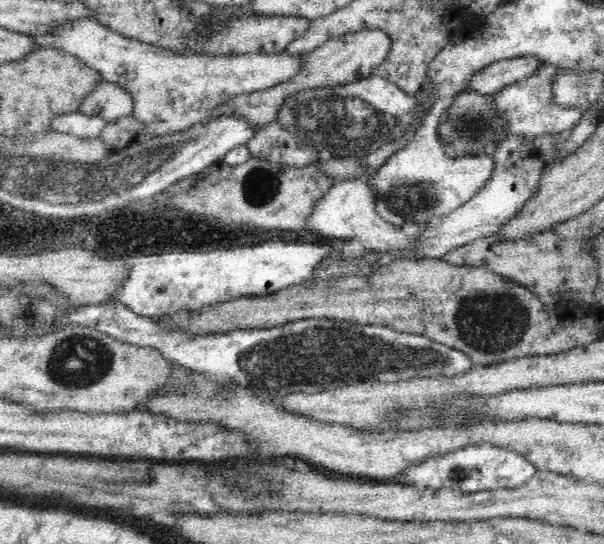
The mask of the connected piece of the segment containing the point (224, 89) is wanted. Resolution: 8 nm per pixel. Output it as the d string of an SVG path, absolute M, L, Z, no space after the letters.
M79 18L69 21L58 30L50 30L46 34L31 36L37 48L52 47L63 53L72 54L84 64L96 69L106 82L113 82L131 94L134 104L131 116L137 118L145 126L145 134L167 135L197 122L204 121L211 111L220 104L236 98L238 94L250 94L258 90L266 90L286 82L298 74L300 70L300 55L283 53L272 54L239 54L239 55L206 55L188 51L173 51L156 45L151 45L133 38L126 38L106 26L100 25L90 18Z

